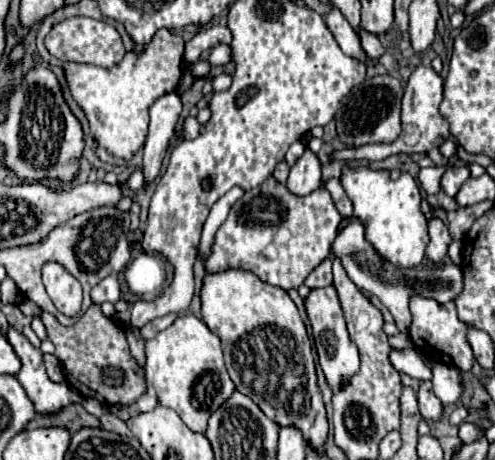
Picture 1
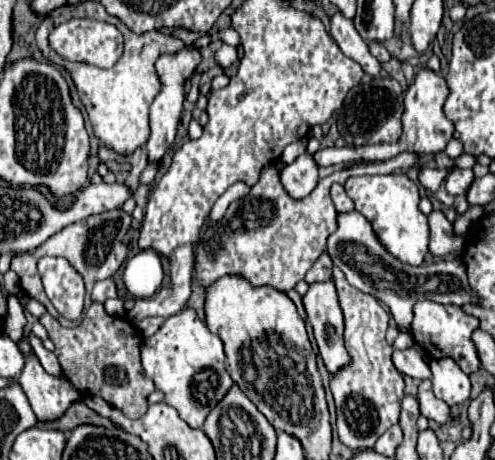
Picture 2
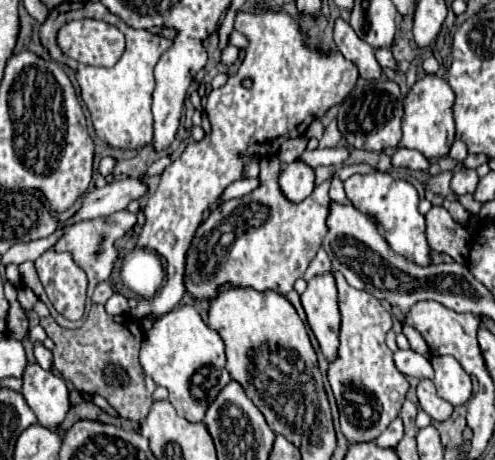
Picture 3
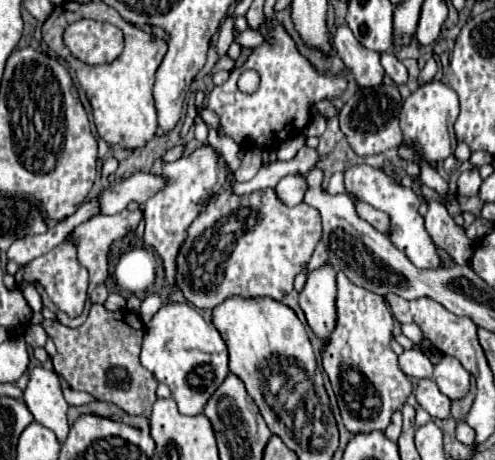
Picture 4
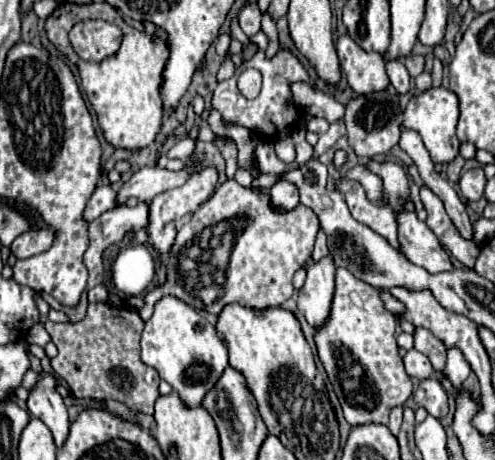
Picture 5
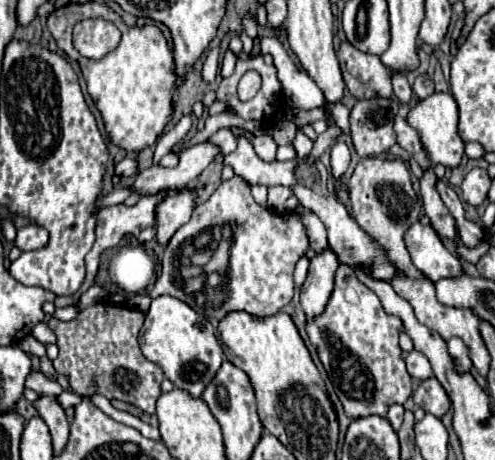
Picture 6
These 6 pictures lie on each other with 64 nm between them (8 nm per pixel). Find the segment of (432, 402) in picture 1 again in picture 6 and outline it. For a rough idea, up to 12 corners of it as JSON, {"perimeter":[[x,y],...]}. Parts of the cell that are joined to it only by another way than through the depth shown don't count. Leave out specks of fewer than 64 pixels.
{"perimeter":[[434,376],[414,390],[416,406],[438,418],[450,398]]}

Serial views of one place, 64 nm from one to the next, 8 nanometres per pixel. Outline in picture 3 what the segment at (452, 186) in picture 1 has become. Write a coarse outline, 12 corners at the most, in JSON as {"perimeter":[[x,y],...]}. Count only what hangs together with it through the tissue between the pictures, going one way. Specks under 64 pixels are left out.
{"perimeter":[[460,168],[454,172],[452,190],[474,194],[478,188],[476,170]]}

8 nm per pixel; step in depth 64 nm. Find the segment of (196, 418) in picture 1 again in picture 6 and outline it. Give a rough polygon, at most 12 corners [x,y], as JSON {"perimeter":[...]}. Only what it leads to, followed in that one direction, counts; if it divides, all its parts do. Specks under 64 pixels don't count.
{"perimeter":[[174,296],[152,300],[140,348],[202,396],[224,360],[214,326]]}

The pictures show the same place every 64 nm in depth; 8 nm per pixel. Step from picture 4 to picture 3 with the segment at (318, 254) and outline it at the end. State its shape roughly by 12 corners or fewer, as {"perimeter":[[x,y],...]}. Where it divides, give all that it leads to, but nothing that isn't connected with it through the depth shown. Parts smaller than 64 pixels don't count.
{"perimeter":[[320,248],[310,262],[304,278],[330,272],[330,260]]}

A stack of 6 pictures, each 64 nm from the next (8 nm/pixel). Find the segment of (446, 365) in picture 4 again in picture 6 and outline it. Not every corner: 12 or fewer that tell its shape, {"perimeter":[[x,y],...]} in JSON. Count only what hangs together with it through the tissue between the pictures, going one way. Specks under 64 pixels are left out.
{"perimeter":[[460,338],[448,340],[448,352],[460,372],[472,368],[470,350]]}

